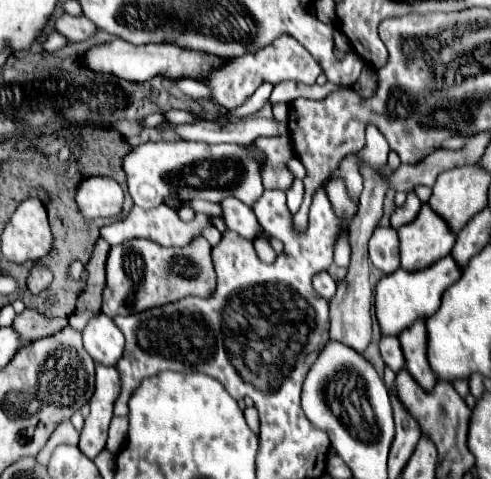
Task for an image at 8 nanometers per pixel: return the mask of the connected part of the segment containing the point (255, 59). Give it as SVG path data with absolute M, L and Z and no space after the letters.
M279 37L273 41L273 45L267 45L257 53L247 53L243 57L237 57L229 65L223 65L223 69L217 69L217 73L209 73L205 79L199 81L207 83L213 89L213 97L219 105L223 105L225 109L235 109L243 105L263 83L277 85L281 81L299 81L311 85L316 83L321 73L322 68L317 59L311 53L307 53L303 45L299 45L293 37Z

